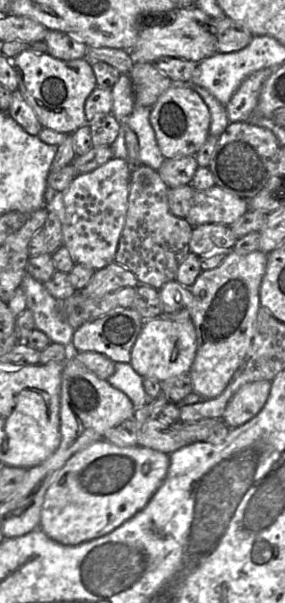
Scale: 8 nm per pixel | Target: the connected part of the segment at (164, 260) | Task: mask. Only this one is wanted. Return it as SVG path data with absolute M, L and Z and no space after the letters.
M145 164L132 170L126 219L114 260L133 272L139 284L157 290L176 279L180 264L191 252L190 239L194 228L185 218L171 213L169 189L157 170Z

